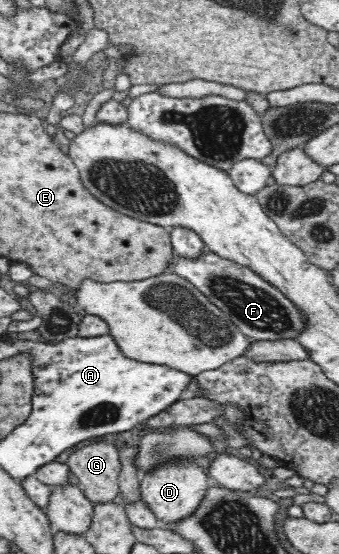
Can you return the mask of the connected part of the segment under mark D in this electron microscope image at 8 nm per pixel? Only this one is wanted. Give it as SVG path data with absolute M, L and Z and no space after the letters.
M178 457L167 459L165 463L155 464L140 477L140 491L142 499L147 503L149 509L162 524L175 523L180 519L191 515L205 496L205 490L209 488L212 481L205 467L201 466L195 459Z

